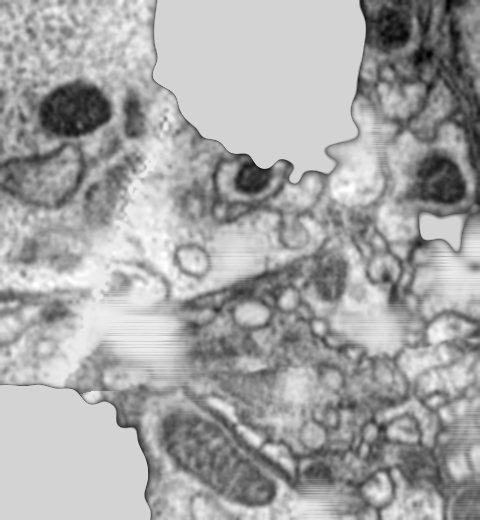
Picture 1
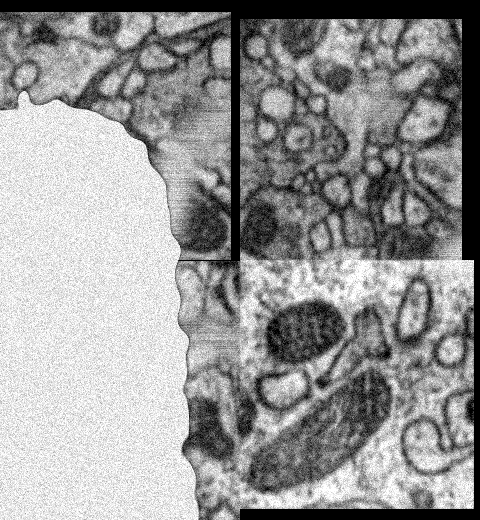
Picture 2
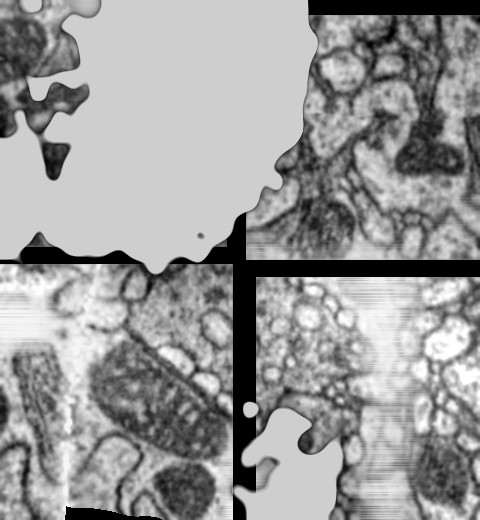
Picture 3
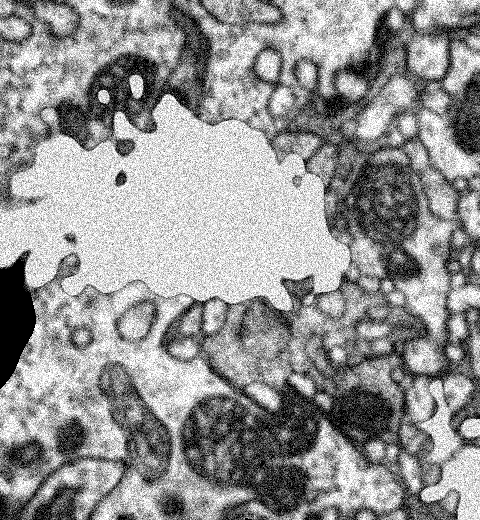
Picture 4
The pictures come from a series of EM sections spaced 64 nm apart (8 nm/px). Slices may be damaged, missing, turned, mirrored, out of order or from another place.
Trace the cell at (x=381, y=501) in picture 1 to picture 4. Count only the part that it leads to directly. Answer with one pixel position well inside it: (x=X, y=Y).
(x=422, y=397)

